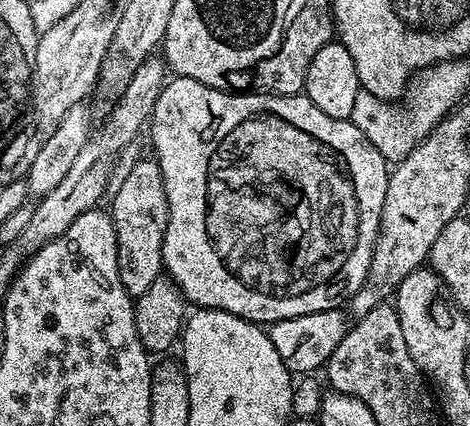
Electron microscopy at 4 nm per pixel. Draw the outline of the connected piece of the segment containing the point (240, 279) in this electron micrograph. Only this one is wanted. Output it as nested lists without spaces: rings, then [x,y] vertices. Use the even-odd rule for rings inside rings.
[[[174,77],[166,81],[162,92],[159,93],[147,130],[148,133],[153,133],[154,152],[152,153],[161,169],[163,188],[167,191],[169,205],[167,232],[163,236],[163,270],[181,289],[186,303],[206,310],[232,310],[234,314],[246,318],[248,322],[272,324],[279,320],[287,320],[291,316],[338,309],[342,305],[341,297],[345,293],[345,297],[348,294],[352,295],[365,285],[365,277],[373,255],[373,245],[379,232],[383,196],[387,196],[391,170],[385,157],[375,148],[375,144],[371,144],[371,140],[367,140],[363,132],[359,132],[359,128],[352,120],[327,116],[320,108],[315,108],[315,104],[311,104],[311,100],[306,98],[304,93],[287,95],[268,92],[230,92],[216,90],[207,84],[199,84],[199,80]],[[213,162],[221,166],[221,195],[217,198],[217,206],[221,209],[221,254],[217,251],[212,236],[209,235],[209,169],[212,168]],[[273,202],[294,210],[293,227],[290,230],[279,231],[277,238],[273,238],[272,224],[265,222],[265,213],[272,208]]]

